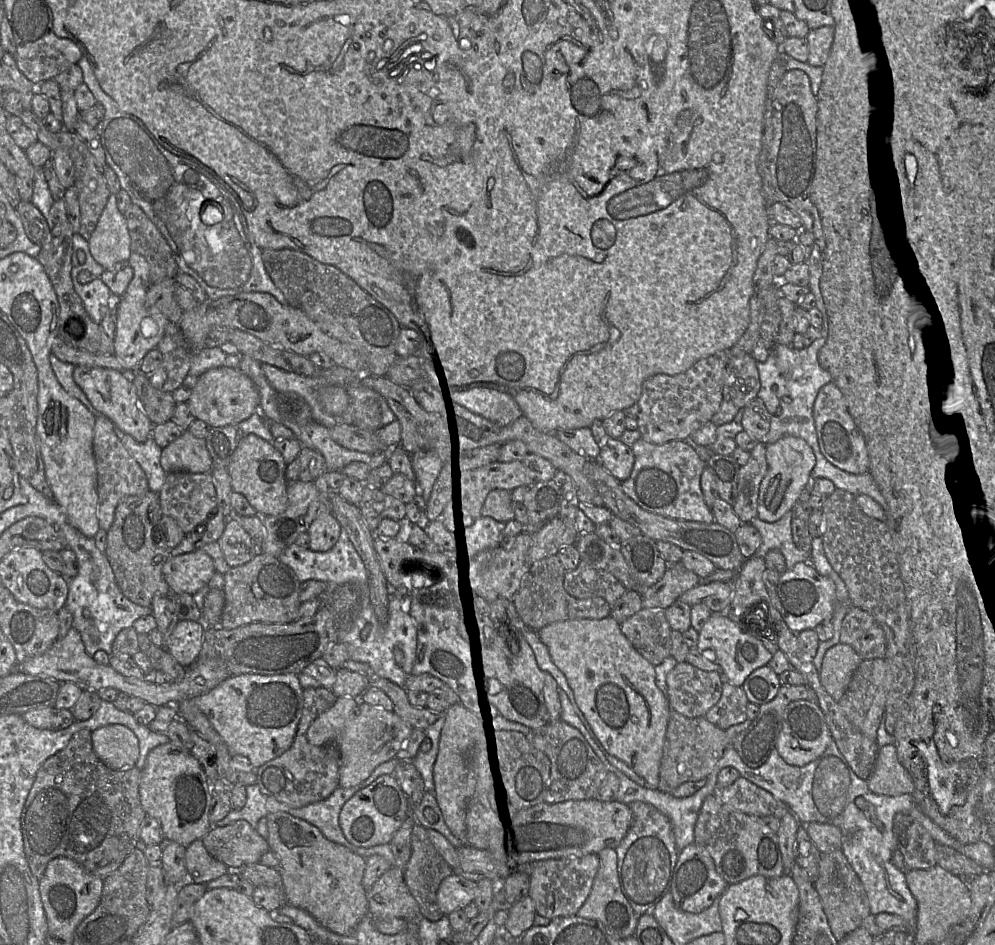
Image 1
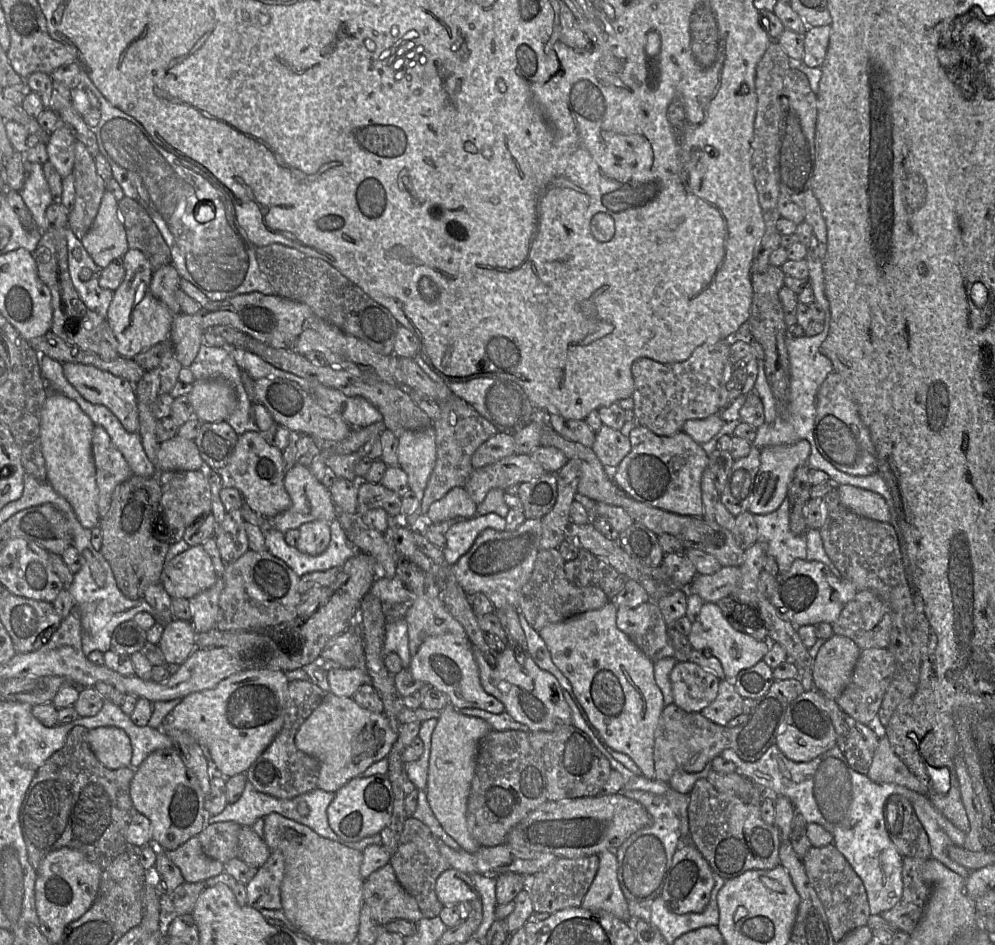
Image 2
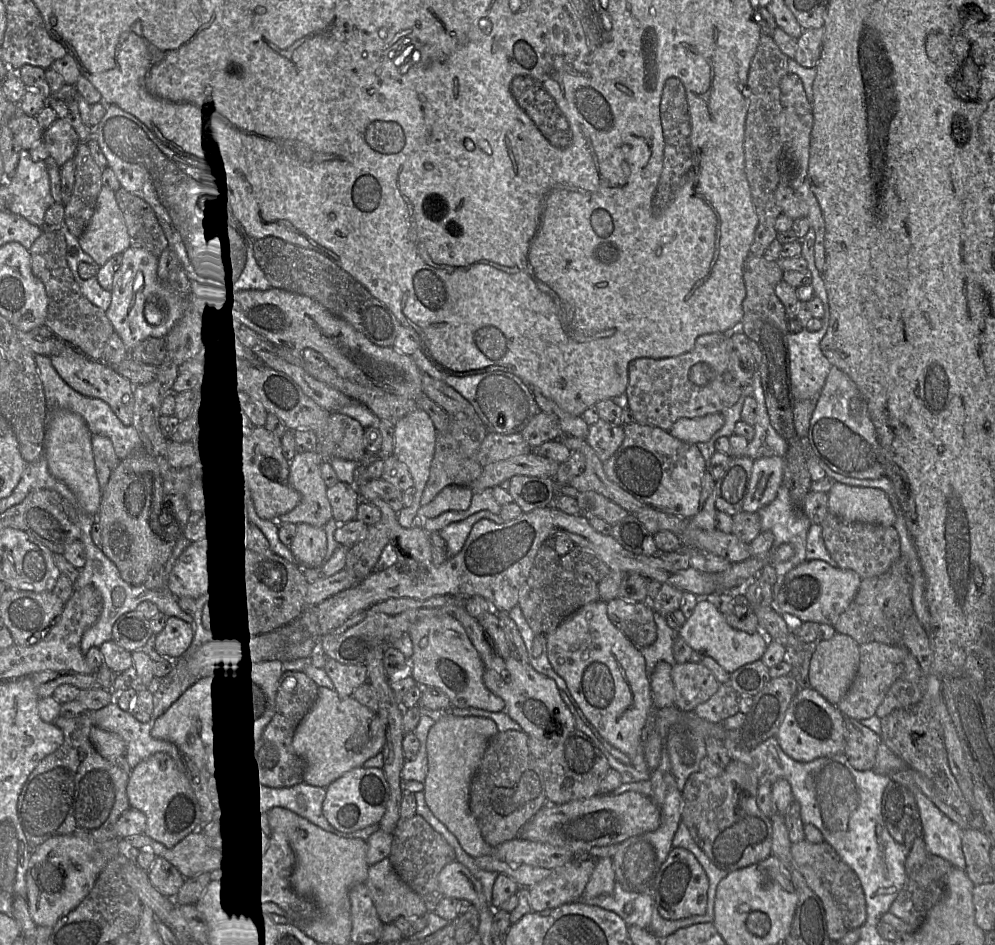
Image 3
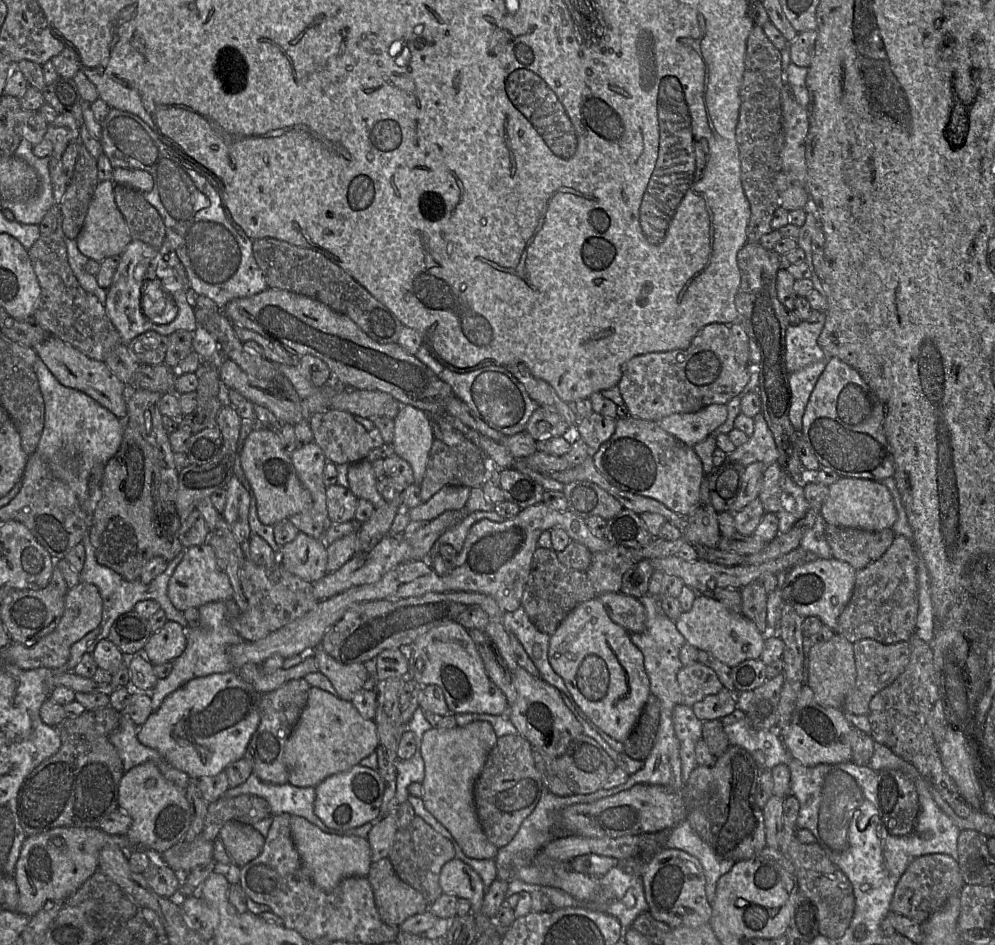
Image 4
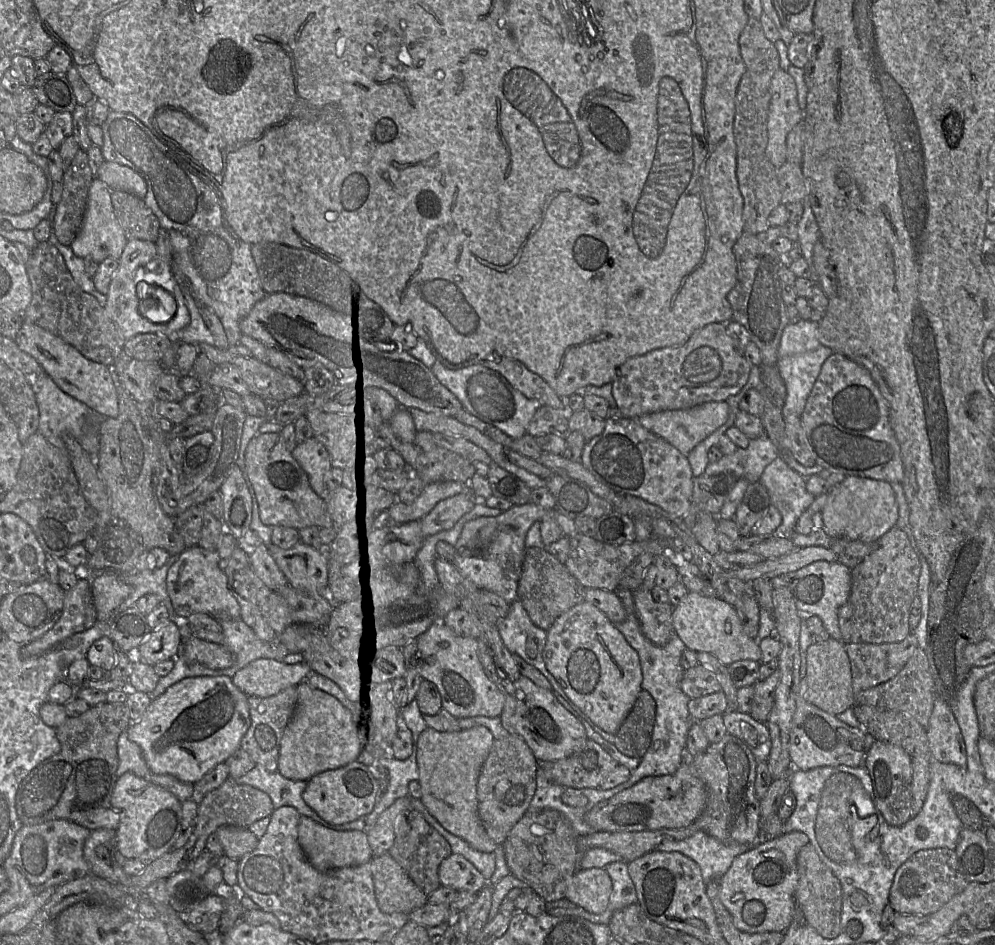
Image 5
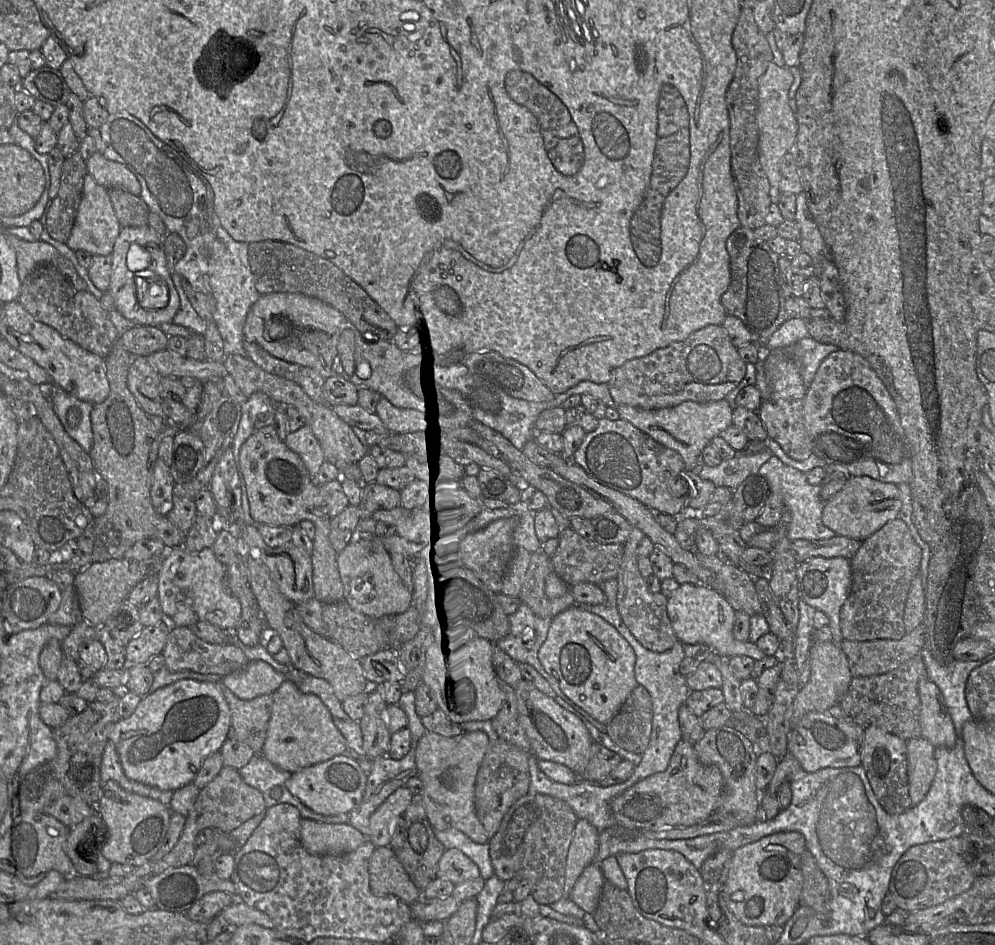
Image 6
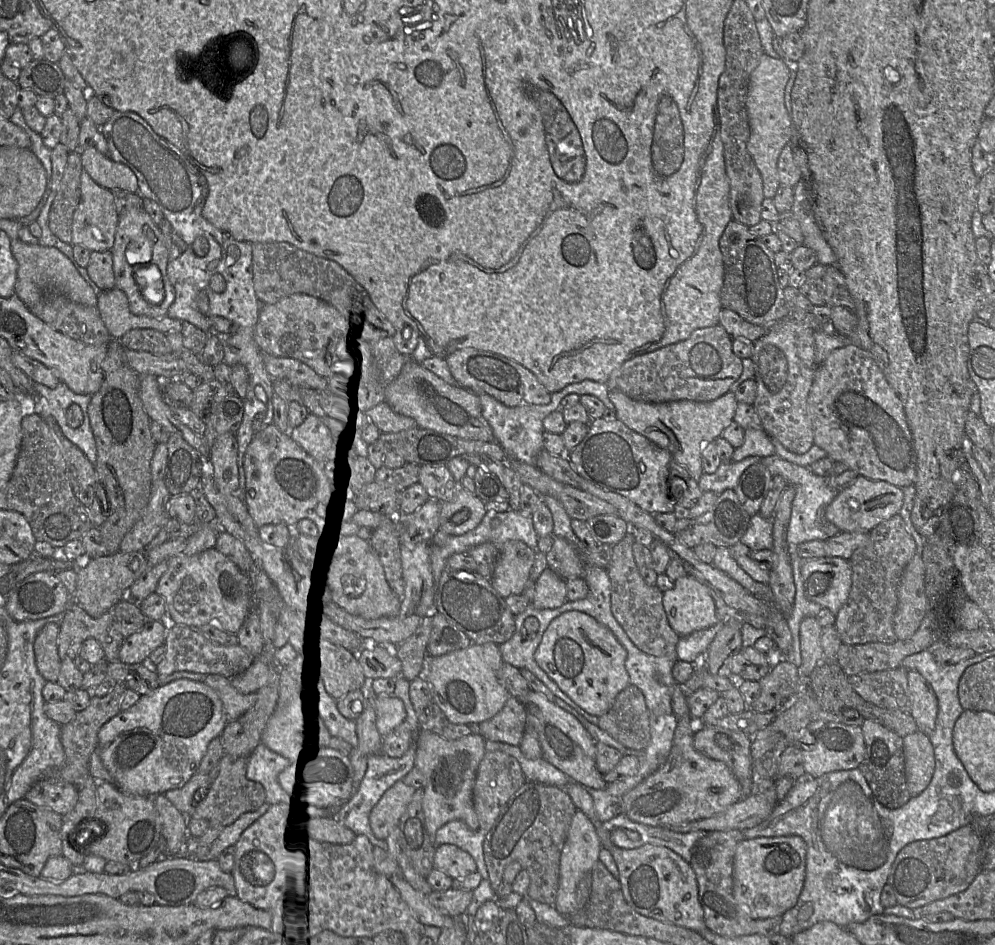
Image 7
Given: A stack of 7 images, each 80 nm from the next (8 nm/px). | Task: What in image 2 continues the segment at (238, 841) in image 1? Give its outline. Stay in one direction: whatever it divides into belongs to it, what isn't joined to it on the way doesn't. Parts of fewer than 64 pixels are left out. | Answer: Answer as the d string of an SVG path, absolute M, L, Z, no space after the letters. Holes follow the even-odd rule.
M234 821L208 823L197 836L206 855L225 864L237 858L241 827Z

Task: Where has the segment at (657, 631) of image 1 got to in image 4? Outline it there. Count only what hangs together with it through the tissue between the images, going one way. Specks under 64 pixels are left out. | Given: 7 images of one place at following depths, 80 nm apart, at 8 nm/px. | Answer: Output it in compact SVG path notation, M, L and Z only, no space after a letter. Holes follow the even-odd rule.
M621 592L596 596L604 605L611 620L629 633L642 633L646 629L646 610L639 598Z

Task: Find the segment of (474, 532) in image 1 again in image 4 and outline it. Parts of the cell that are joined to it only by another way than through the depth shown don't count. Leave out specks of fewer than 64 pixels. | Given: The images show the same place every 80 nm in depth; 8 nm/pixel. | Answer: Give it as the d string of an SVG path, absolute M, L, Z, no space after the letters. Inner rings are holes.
M476 511L471 514L466 515L461 521L447 529L435 542L432 552L427 557L427 559L421 559L421 560L427 560L431 564L431 558L438 553L438 548L442 544L450 544L458 553L462 550L465 539L467 537L467 534L472 527L472 525L481 519L490 519L495 522L503 522L505 519L494 511Z

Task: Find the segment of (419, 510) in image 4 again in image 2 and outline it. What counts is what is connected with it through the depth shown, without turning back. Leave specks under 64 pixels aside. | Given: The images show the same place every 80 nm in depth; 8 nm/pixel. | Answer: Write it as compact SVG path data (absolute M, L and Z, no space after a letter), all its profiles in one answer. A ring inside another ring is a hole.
M464 487L452 488L444 497L435 501L425 514L428 523L439 524L449 519L476 517L477 504Z

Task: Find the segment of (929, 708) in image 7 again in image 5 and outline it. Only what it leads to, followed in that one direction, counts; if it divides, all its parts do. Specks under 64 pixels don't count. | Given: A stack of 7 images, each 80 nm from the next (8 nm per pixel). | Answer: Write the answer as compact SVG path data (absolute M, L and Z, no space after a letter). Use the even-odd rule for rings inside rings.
M937 696L927 725L932 758L958 766L967 764L966 746L949 701Z

